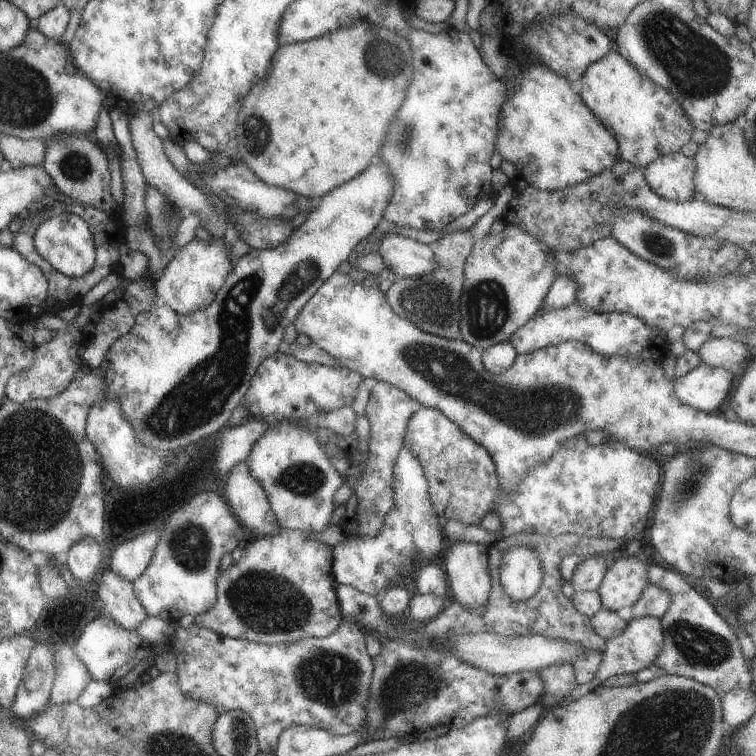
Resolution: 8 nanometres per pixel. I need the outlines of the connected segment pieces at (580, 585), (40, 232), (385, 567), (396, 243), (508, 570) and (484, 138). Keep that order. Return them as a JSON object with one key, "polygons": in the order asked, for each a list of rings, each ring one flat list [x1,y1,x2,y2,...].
{"polygons":[[[586,556,569,578,575,592,596,591,606,576,609,565,606,564,604,556]],[[60,213,45,220,35,230,33,243,36,252,44,259,49,260,57,271,69,277,82,277,92,267,93,244,83,218,72,213]],[[404,443,393,468,393,509,387,514,380,532,371,537,360,535,345,536,333,548,332,574,337,584,350,585,360,592,374,596,380,600,390,586,393,586,405,571,413,568,413,563,418,563,424,558,434,558,436,554,445,550,447,541,443,531,443,524,439,514,434,510,429,499,427,480,424,476,420,461]],[[397,233,384,236,379,253,383,263,397,277,421,277,435,268,433,245]],[[530,545,503,552,499,575,504,592,515,601,525,601,542,586,543,564]],[[455,28,438,34,413,29,406,36,412,51,413,73,404,102,376,158,387,166,394,181,384,217,398,226,436,230,474,208,481,197,495,195,488,185,493,173,490,158,495,150,499,113,506,90,504,81,498,80,484,64,477,42,468,33]]]}

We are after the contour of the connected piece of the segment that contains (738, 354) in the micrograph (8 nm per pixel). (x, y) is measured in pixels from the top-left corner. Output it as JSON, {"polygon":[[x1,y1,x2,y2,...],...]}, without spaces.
{"polygon":[[710,337,697,350,702,363,713,367,722,367,732,374,742,374,747,362,752,358,754,350,750,350,744,343,731,338]]}

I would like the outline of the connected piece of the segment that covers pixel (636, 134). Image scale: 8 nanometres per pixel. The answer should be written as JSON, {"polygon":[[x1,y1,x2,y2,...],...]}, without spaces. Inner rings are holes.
{"polygon":[[611,50,590,64,581,79,584,87,579,95,618,141,620,160,644,169,658,157,678,152,690,142,695,126,682,105,663,86,638,72,618,51]]}

